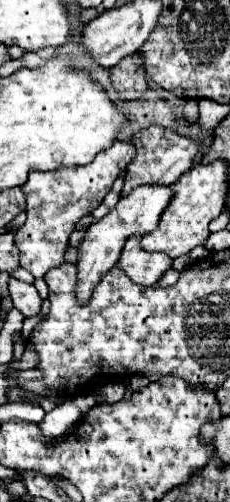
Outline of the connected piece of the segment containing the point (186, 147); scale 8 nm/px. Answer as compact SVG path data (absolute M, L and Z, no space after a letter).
M156 124L134 134L132 144L136 148L136 156L134 156L134 162L128 164L122 196L126 196L126 192L132 192L134 186L138 184L174 184L184 172L192 168L194 162L200 160L198 156L204 152L202 142L192 142L190 138L178 136L172 130Z

